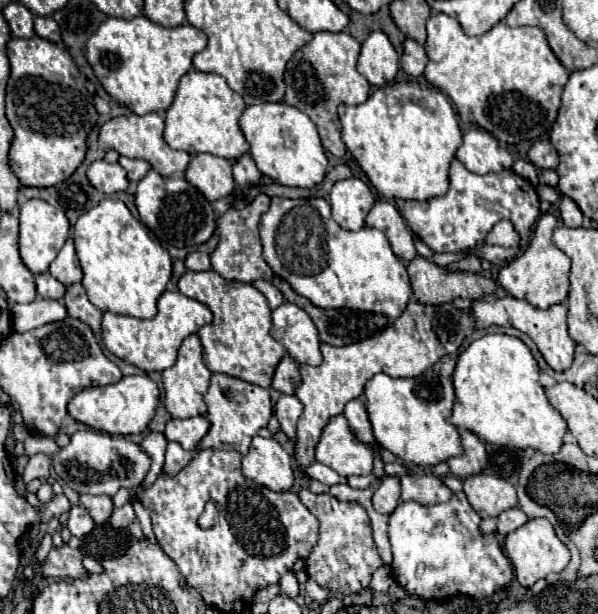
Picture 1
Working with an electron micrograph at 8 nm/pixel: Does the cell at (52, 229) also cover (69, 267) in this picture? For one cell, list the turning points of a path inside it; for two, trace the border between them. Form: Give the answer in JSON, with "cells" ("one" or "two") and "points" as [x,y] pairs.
{"cells":"two","points":[[48,271],[51,262],[55,260],[57,254],[59,254],[61,248],[63,248],[65,242],[68,240],[68,237],[71,236]]}

